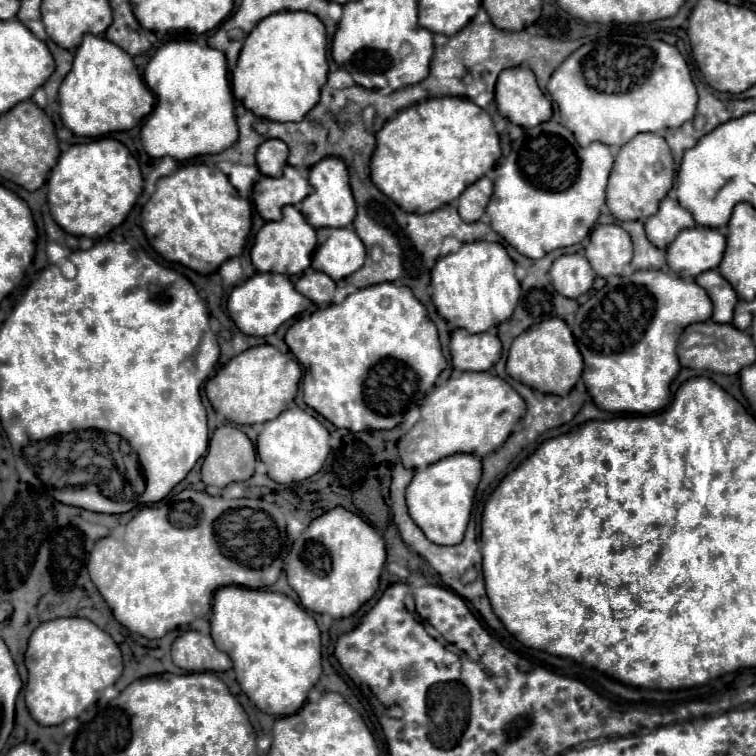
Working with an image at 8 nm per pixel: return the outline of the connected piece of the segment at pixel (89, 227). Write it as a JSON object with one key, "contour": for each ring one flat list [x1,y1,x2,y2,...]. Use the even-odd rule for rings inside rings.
{"contour":[[99,138,73,144,63,152,47,180,47,202,55,222,73,236,103,238,117,228,143,190,143,176,137,160,115,138]]}

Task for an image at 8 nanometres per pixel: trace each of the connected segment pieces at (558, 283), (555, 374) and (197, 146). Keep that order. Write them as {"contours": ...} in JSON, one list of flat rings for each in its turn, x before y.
{"contours":[[[565,254,549,270,553,288,567,298,583,296,595,280,595,272,583,254]],[[549,318,543,320,537,326,531,326,523,334,519,334,509,350,507,358,507,374,521,382,531,386,533,390,539,390,543,394,557,394,567,396,575,382,581,378,581,354,577,352,573,334,565,320,561,318]],[[191,40,167,42,149,60,145,82,157,96,155,110,141,128,141,142,149,156,171,156,183,162,201,154,217,154,237,142,239,128,223,52]]]}

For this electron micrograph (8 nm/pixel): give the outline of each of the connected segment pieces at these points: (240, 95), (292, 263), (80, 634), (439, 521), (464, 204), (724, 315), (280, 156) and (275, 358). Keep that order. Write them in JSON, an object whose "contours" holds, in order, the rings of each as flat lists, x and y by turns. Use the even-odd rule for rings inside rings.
{"contours":[[[277,12,277,14,271,14,267,18,263,18,253,30,251,34,245,38,245,44,243,44,243,50,239,54,239,60,237,60,237,66,233,70,233,94,239,102,243,102,243,106,247,110,251,110,255,116,259,118,267,118,267,120,273,120,273,122,299,122,307,116,307,112,319,102,319,96,321,96,321,88,323,84,327,82,327,34,325,34,325,26,323,22,313,16,311,12]],[[295,206,283,208,283,218,277,222,267,222,255,236,255,244,251,248,251,262,257,272,277,272,277,274,301,274,311,266,311,256,317,246,315,228,305,222,301,212]],[[61,618,45,622,39,628,35,628,29,638,29,648,25,652,25,664,29,670,25,686,25,704,33,720,39,722,41,726,57,726,69,718,77,718,87,706,99,700,101,692,107,686,115,684,115,680,121,676,123,670,119,646,107,632,103,632,99,626,95,626,85,618]],[[469,454,449,456,445,460,439,460,437,464,431,464,429,468,415,472,411,484,407,486,407,506,411,518,431,542,441,546,453,546,463,540,479,480,481,458]],[[483,176,475,184,471,184,459,198,457,198,457,210,463,222,477,222,487,208,489,196,493,194,493,182]],[[715,268,709,272,703,272,695,280,701,288,705,288,705,292,709,294,709,298,713,302,713,318,711,320,723,322,723,324,731,322,733,320,733,308,739,300,735,290,731,288,731,284]],[[267,140,257,150,257,168,265,176,281,176,287,164,289,148,283,140]],[[271,344,253,346,239,356,231,358,213,378,205,384,205,394,211,406,235,424,257,424,277,418,287,404,293,402,301,380,299,362,281,354]]]}

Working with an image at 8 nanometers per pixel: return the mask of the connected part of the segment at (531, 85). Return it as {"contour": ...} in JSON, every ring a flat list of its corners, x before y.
{"contour":[[527,66,507,68,499,74,495,102,499,114,521,128,539,126,551,118,551,102,545,98,535,82,535,74]]}

